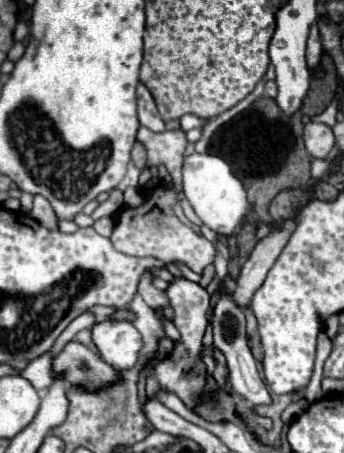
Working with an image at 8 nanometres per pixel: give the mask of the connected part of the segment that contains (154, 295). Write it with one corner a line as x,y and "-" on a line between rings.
145,289
145,291
139,291
139,295
145,299
145,303
151,307
151,309
157,309
157,307
165,307
165,317
171,319
171,309
169,309
169,301
165,297
165,293
161,289

